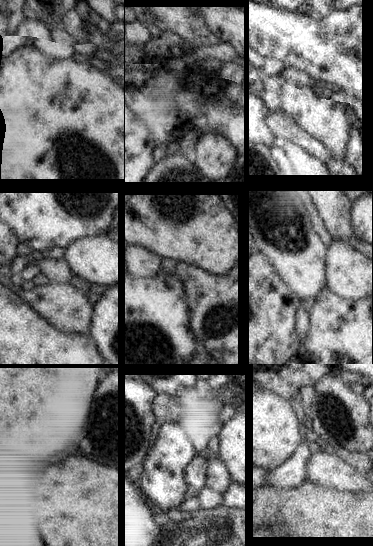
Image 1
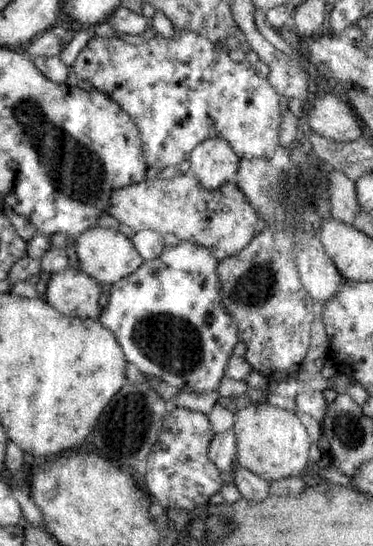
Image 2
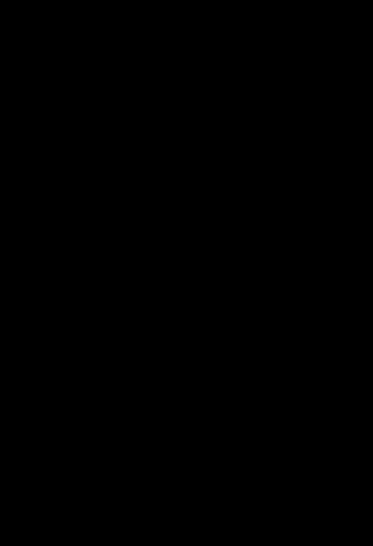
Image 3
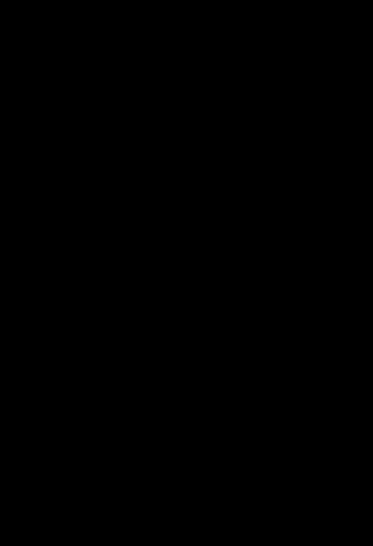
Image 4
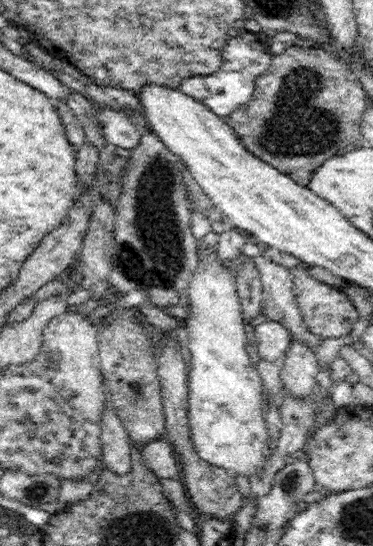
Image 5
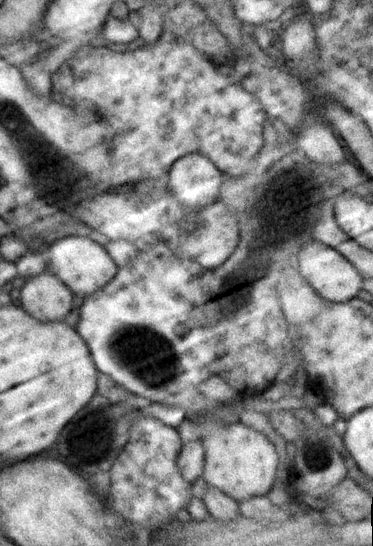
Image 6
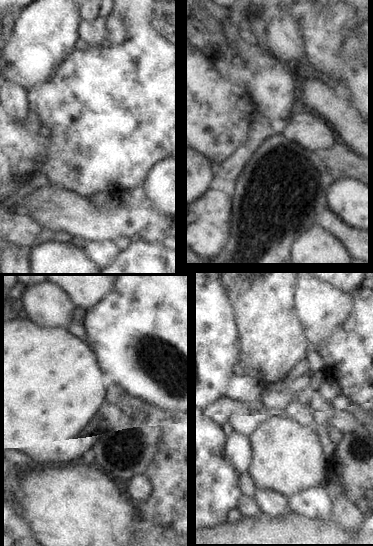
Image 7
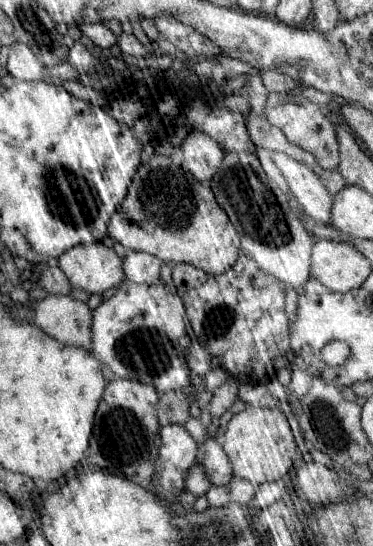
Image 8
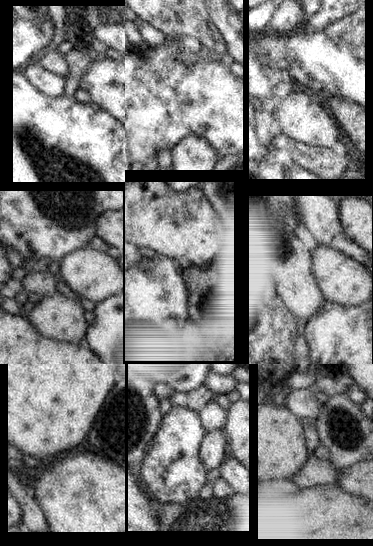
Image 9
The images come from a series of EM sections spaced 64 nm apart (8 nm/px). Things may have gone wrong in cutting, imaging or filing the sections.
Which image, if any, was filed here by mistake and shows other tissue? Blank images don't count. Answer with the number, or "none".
5

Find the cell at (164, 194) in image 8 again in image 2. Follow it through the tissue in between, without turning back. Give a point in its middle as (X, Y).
(224, 220)

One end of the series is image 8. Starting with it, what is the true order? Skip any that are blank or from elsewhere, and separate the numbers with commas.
8, 1, 9, 2, 6, 7

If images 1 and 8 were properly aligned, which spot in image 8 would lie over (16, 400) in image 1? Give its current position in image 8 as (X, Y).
(21, 419)

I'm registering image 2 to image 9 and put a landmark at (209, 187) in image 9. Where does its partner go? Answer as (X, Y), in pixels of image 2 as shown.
(237, 179)

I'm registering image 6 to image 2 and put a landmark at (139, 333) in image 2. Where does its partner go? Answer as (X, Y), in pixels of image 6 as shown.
(111, 343)

